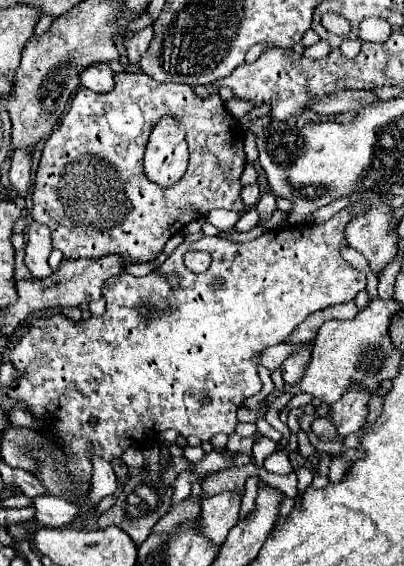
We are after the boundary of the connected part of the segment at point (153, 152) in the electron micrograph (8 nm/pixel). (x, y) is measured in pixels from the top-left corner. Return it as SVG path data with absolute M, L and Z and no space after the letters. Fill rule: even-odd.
M163 116L151 130L145 156L143 156L143 172L145 176L169 188L177 184L187 170L187 142L185 130L175 120L175 116Z

